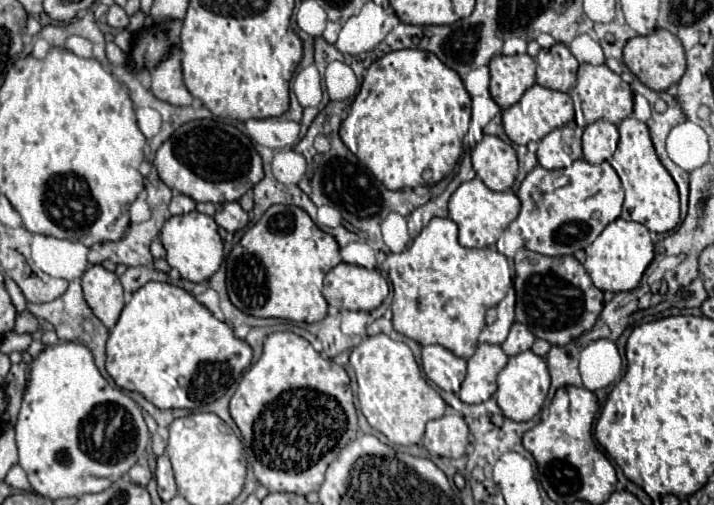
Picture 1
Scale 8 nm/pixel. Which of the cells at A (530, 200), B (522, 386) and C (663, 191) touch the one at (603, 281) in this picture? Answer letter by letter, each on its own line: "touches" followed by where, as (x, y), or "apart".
A: touches (602, 231)
B: apart
C: touches (638, 223)

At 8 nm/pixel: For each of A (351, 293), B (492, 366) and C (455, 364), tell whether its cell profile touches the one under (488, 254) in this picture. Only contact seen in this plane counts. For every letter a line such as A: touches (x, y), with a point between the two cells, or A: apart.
A: touches (386, 279)
B: touches (483, 343)
C: touches (450, 350)

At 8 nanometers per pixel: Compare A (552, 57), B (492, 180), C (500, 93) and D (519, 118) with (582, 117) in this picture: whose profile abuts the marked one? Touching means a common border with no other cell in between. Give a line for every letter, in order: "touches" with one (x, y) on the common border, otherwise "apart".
A: touches (575, 79)
B: apart
C: apart
D: touches (572, 104)

